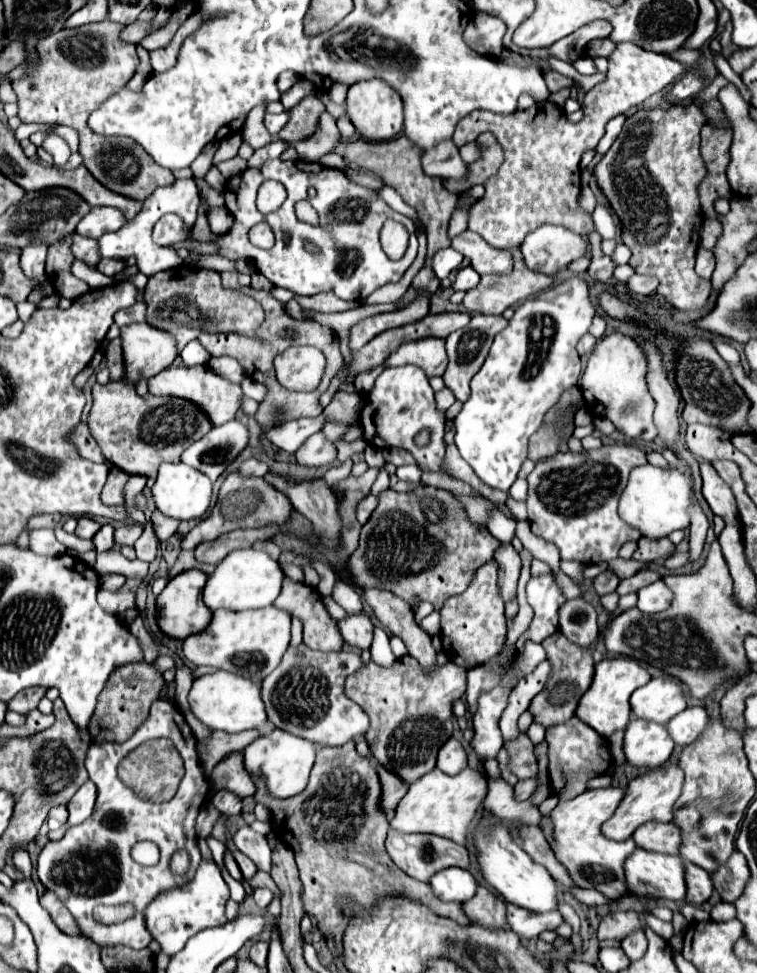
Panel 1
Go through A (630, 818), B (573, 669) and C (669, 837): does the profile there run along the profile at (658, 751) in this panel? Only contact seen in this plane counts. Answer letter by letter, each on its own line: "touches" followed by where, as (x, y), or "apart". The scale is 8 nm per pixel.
A: touches (656, 768)
B: apart
C: apart

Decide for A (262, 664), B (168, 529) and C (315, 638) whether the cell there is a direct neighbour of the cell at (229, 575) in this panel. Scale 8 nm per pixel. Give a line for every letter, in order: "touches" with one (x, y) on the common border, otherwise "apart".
A: touches (242, 610)
B: apart
C: touches (279, 591)

